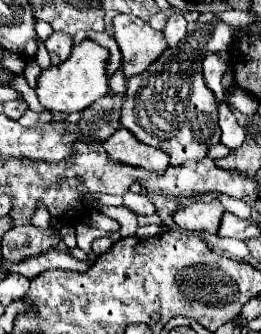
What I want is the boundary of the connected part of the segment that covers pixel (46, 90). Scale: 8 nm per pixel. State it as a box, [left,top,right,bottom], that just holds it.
[36,39,110,115]

